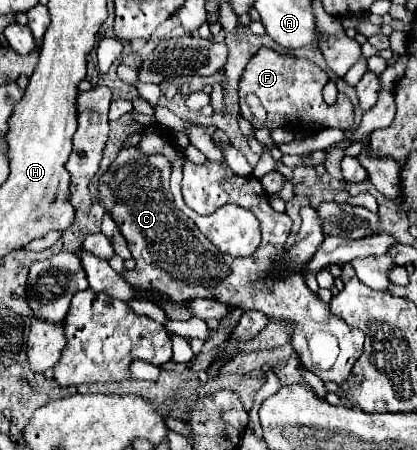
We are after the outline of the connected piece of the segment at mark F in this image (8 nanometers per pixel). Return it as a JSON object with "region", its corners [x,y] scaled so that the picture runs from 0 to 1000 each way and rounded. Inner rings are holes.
{"region":[[[624,107],[600,129],[571,182],[576,253],[604,271],[609,289],[695,284],[700,293],[758,293],[815,284],[830,293],[849,276],[849,236],[820,204],[811,204],[806,236],[787,236],[772,218],[772,196],[787,178],[787,164],[739,129],[705,129],[691,120],[667,120],[652,107]]]}

